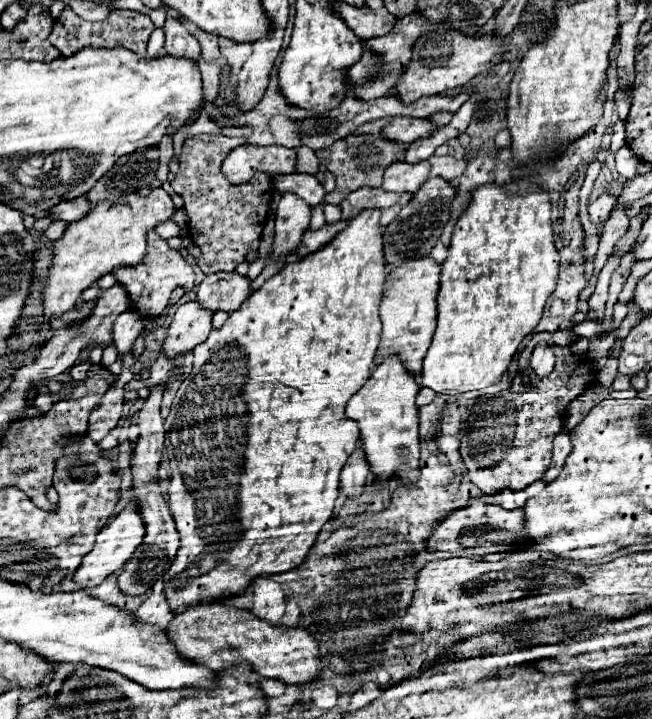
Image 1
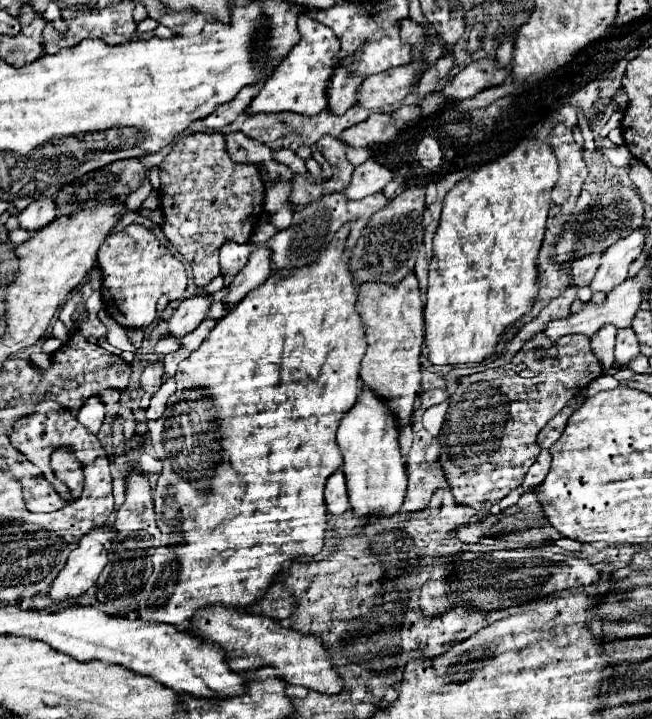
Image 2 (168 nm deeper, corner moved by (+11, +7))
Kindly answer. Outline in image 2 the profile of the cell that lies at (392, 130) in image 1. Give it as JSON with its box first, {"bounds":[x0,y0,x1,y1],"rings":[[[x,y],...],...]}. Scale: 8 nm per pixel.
{"bounds":[339,113,399,147],"rings":[[[373,113],[369,119],[345,129],[339,137],[349,147],[367,147],[373,143],[385,143],[389,139],[395,139],[399,131],[391,123],[391,117],[385,113]]]}

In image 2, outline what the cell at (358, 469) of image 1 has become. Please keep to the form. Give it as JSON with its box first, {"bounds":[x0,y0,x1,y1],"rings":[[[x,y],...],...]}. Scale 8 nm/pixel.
{"bounds":[325,471,349,515],"rings":[[[335,471],[327,479],[325,505],[327,505],[327,511],[333,515],[343,515],[349,509],[349,499],[345,491],[345,475],[341,471]]]}

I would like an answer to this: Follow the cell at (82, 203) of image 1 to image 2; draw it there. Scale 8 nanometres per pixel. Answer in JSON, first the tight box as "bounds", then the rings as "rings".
{"bounds":[19,199,57,233],"rings":[[[53,199],[33,201],[27,209],[19,213],[19,227],[35,233],[37,229],[43,229],[45,225],[49,225],[55,219],[55,215],[57,215],[57,209]]]}

